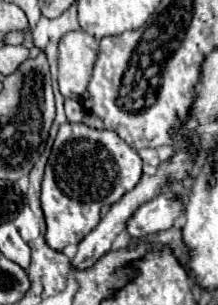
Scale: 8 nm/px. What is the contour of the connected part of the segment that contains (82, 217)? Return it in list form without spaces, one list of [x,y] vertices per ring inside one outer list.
[[[64,123],[58,129],[56,141],[52,145],[50,159],[46,163],[46,173],[42,179],[42,211],[46,217],[46,243],[50,249],[62,251],[68,245],[78,245],[76,241],[76,229],[82,229],[84,233],[92,231],[100,221],[100,207],[102,199],[120,199],[126,195],[134,185],[138,185],[142,177],[142,159],[136,149],[126,145],[114,131],[108,129],[92,129],[84,123]]]

